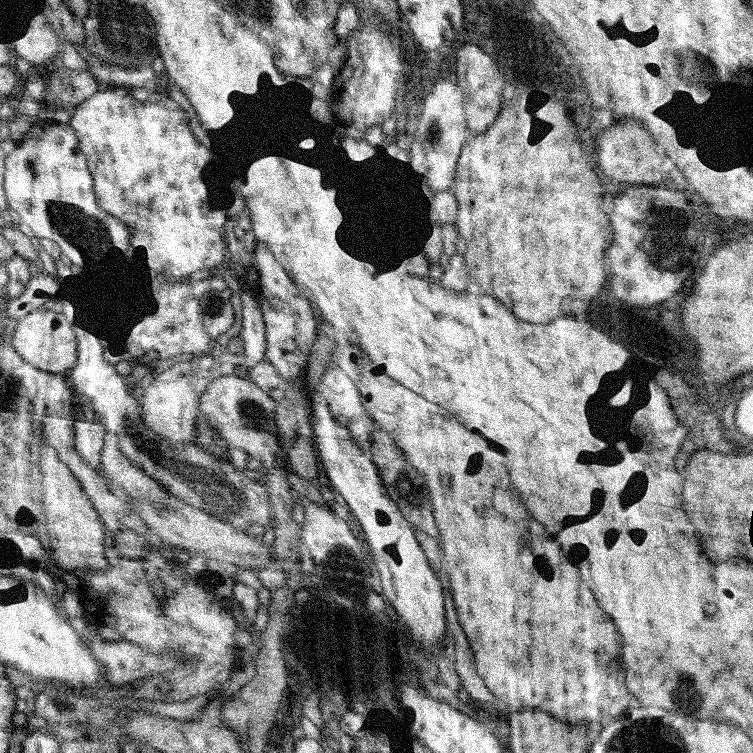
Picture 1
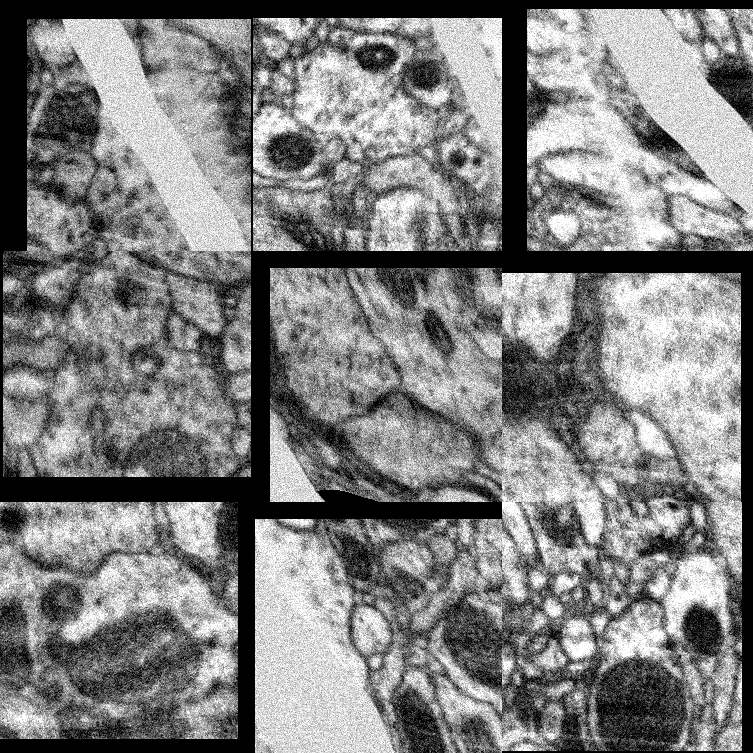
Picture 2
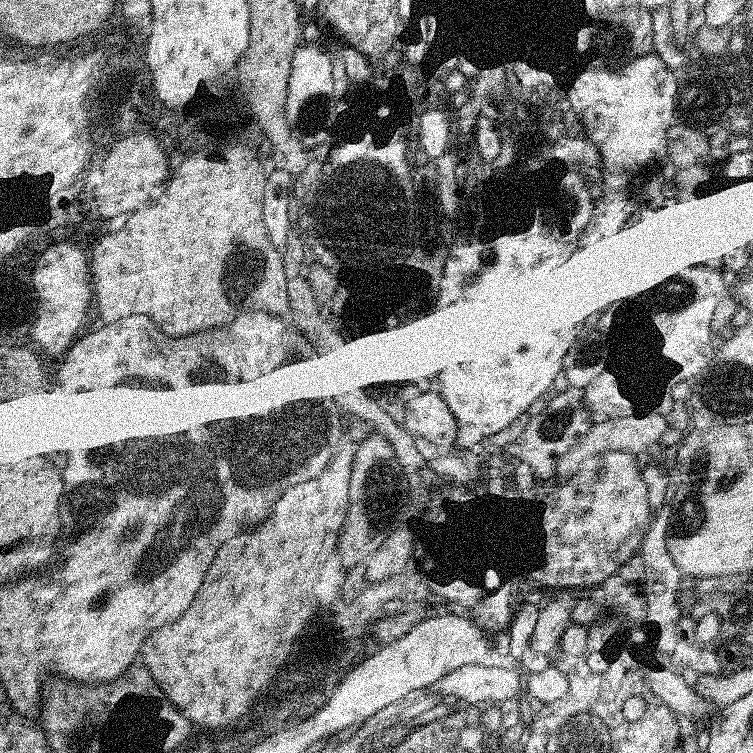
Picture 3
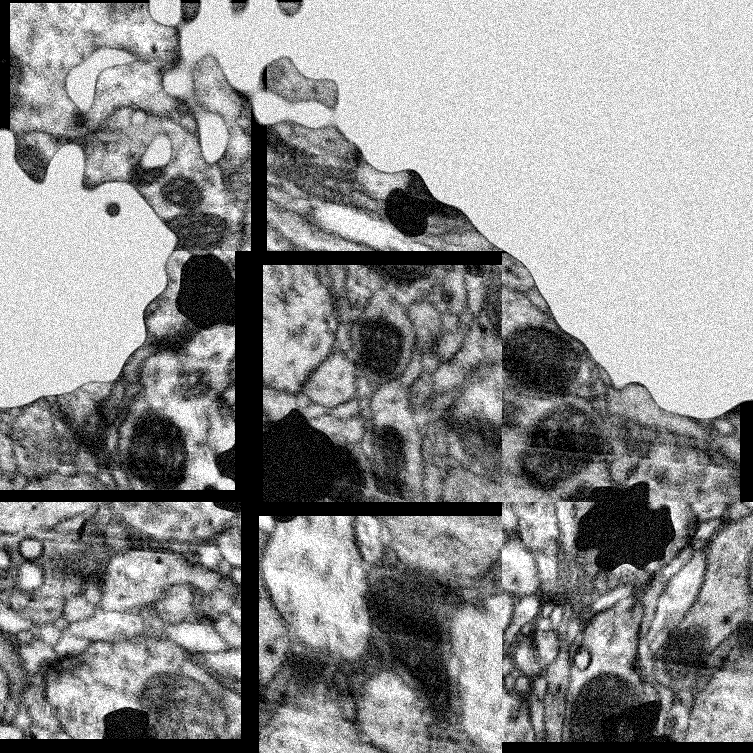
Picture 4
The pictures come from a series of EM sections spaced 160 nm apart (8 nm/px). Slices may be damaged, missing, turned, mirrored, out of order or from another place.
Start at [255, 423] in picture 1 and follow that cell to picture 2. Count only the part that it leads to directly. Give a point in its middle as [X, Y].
[383, 176]

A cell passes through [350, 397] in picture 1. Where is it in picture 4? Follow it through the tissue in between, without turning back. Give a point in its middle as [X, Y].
[334, 383]

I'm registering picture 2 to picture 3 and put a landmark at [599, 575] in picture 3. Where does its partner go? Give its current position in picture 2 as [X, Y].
[159, 267]

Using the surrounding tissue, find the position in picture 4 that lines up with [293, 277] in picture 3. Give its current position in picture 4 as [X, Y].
[460, 312]

